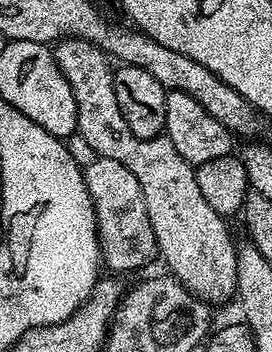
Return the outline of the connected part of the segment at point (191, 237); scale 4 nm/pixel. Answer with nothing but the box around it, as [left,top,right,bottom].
[53,38,237,306]

